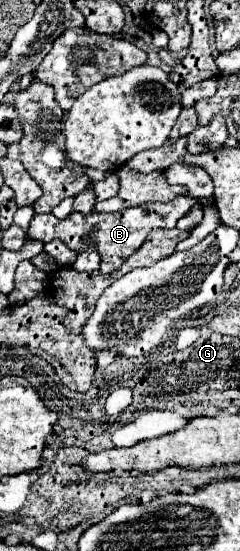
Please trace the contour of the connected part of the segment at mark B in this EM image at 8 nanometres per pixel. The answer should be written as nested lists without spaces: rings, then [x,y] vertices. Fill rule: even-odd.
[[[177,197],[175,201],[169,203],[149,203],[149,205],[139,205],[139,207],[131,207],[131,209],[123,209],[119,213],[91,213],[91,215],[81,215],[81,213],[71,213],[67,219],[59,220],[53,213],[45,213],[45,215],[33,215],[29,229],[27,229],[27,237],[29,239],[37,239],[41,243],[49,243],[54,239],[61,239],[63,243],[67,243],[67,247],[79,251],[83,249],[83,245],[87,245],[87,235],[89,241],[95,241],[95,245],[99,245],[99,253],[101,253],[101,273],[111,273],[115,271],[125,259],[129,259],[145,241],[145,237],[153,231],[153,229],[173,229],[177,225],[177,221],[191,209],[191,205],[197,199],[193,197]]]

